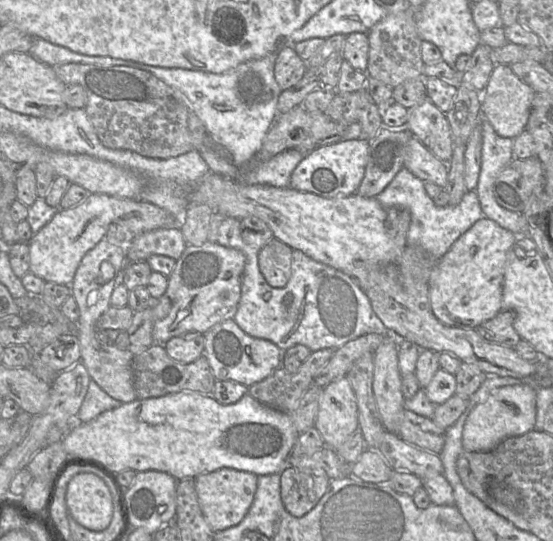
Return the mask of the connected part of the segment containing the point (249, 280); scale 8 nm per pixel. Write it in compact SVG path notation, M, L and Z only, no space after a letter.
M225 218L219 227L217 243L237 249L246 257L241 298L233 318L245 333L269 340L282 351L301 344L314 352L323 348L337 349L350 340L372 332L378 317L357 282L346 273L317 262L299 250L292 252L292 274L287 285L283 288L271 287L259 269L259 250L242 240L240 220Z

